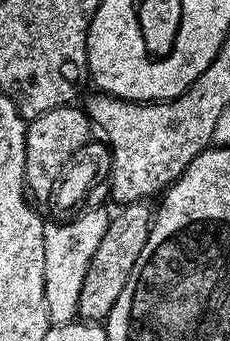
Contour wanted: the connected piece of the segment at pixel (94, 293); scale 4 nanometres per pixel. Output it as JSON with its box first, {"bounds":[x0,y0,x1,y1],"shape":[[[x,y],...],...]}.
{"bounds":[78,202,152,322],"shape":[[[146,202],[128,204],[119,207],[110,217],[108,230],[104,230],[104,238],[100,238],[100,246],[96,246],[96,254],[92,254],[92,262],[88,266],[88,274],[84,274],[84,286],[80,288],[78,316],[86,322],[105,321],[106,315],[116,306],[116,298],[120,298],[120,290],[128,282],[128,274],[132,274],[132,266],[136,266],[136,258],[140,258],[140,250],[144,250],[144,242],[148,242],[148,234],[152,223],[152,208]]]}

